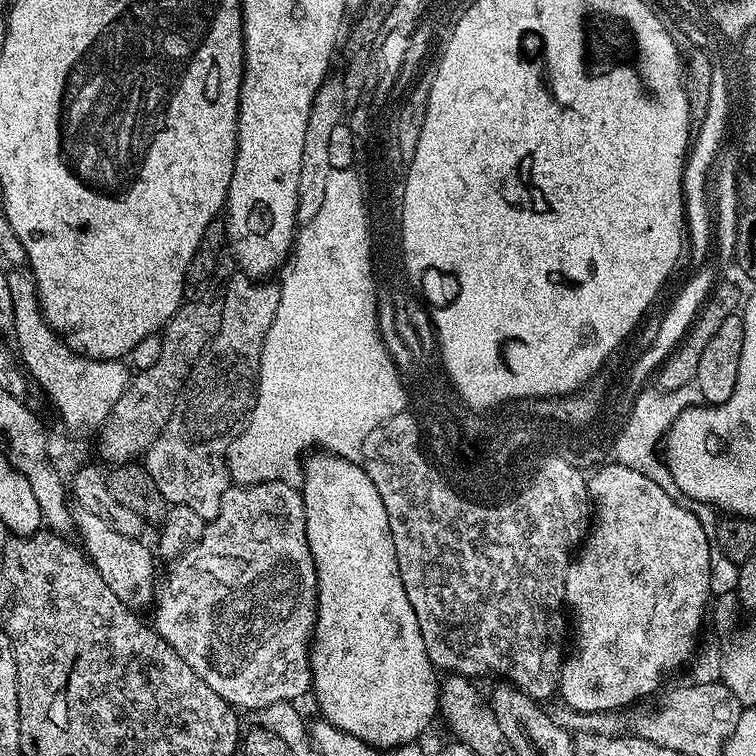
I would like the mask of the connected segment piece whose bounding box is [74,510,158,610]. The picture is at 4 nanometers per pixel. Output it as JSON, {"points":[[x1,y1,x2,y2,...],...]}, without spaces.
{"points":[[80,510,74,516,74,528,80,531,79,543,92,565,102,574,102,582,122,598,122,602,133,610,141,610,153,603,158,591,158,576,156,580,156,564,152,561,152,552,143,544,143,539,127,536,114,526,110,526,98,514]]}

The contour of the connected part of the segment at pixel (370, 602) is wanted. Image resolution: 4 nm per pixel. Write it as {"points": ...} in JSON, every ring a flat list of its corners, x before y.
{"points":[[320,450,304,460,302,495,306,506,306,538,316,567,316,625,308,657,312,663,311,691,314,696,316,692,319,715,338,730,377,750,391,750,419,741,419,736,438,716,438,669,426,654,414,606,410,606,398,574,398,554,394,554,386,506,382,506,374,482,370,482,366,470,356,460]]}

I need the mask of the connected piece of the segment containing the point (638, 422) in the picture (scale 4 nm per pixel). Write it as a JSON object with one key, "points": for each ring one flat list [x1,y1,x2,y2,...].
{"points":[[694,382,655,391,644,390,635,397,632,413,629,414,624,428,617,434,617,462,622,466,630,466,630,470,638,470,646,474,646,478,650,478,650,482,658,482,658,486,662,486,666,494,679,497,681,493,678,486,664,464,661,452,662,441,668,432,668,427,678,418,678,414,682,414,686,408,695,408,701,403,700,391]]}

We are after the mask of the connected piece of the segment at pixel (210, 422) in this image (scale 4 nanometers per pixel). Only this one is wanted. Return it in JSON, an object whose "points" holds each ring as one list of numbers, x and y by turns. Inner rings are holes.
{"points":[[233,274,228,279,228,283,225,284,222,326,218,330,216,337,208,343,208,349,196,359,196,364,190,370,188,381,185,382,184,389,181,390,178,402,174,406,174,414,170,414,170,422,166,422,162,434,158,434,156,441,149,446,147,452,142,457,142,467,148,471,150,478,154,478,154,486,158,486,158,490,162,490,162,494,167,498,169,505,190,506,190,510,194,510,194,514,198,514,198,518,202,518,205,522,213,520,219,514,220,507,222,506,222,494,226,494,226,490,232,484,232,476,228,472,228,451,232,445,233,438,248,423,248,418,252,415,252,408,256,405,256,389,260,379,260,352,264,349,264,334,270,330,270,326,274,322,274,314,278,314,278,302,280,301,279,283,259,284,258,281,251,280,248,276,240,275]]}

